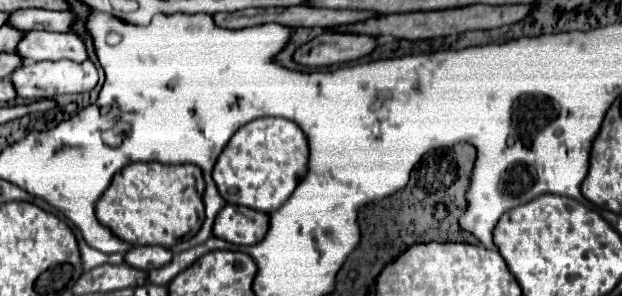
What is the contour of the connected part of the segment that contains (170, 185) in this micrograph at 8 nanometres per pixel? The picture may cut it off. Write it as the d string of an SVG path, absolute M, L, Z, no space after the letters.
M134 162L124 166L112 178L106 192L96 202L96 218L102 226L112 230L120 240L128 244L160 244L160 246L174 246L180 240L192 238L200 224L204 222L204 178L202 170L196 164L160 164L160 162Z

